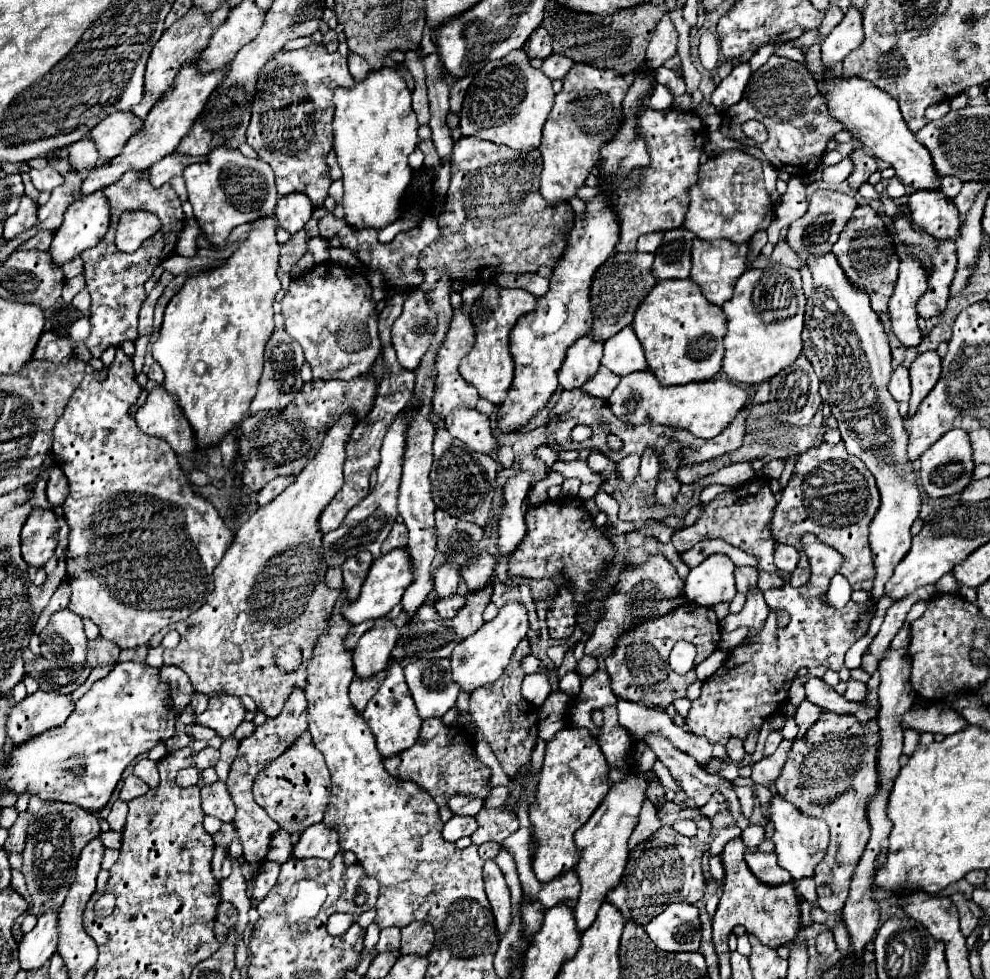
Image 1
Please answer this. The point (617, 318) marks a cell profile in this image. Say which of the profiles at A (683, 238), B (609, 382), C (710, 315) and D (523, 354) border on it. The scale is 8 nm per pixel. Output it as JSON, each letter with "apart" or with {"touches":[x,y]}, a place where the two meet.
{"A":{"touches":[651,268]},"B":"apart","C":{"touches":[640,302]},"D":{"touches":[590,291]}}

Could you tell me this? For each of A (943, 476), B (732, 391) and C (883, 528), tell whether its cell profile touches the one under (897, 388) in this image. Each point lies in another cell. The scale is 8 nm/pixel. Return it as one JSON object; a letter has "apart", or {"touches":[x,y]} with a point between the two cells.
{"A":"apart","B":"apart","C":{"touches":[888,383]}}

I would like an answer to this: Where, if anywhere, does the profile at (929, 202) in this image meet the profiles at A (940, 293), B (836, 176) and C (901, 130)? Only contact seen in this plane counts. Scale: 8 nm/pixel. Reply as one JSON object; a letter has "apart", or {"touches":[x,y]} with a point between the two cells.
{"A":{"touches":[938,238]},"B":"apart","C":{"touches":[924,188]}}

